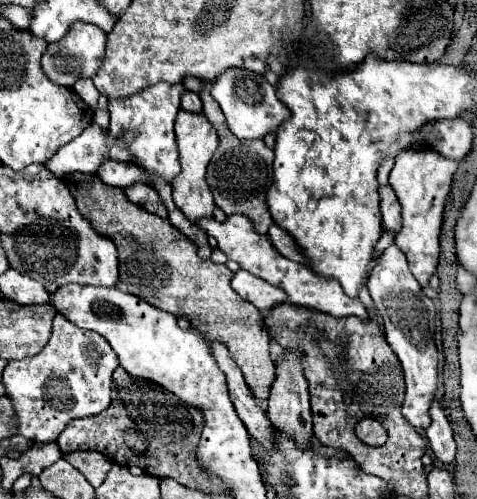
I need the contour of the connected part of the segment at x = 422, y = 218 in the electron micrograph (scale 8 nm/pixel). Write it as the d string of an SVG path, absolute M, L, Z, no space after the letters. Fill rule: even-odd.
M405 149L395 157L395 165L389 173L389 185L393 187L403 207L403 229L395 237L395 245L401 247L409 261L409 269L421 287L427 283L435 290L440 288L440 279L435 273L439 257L439 233L443 223L443 209L451 191L457 161L441 157L437 151L415 151ZM429 277L431 277L429 281Z

